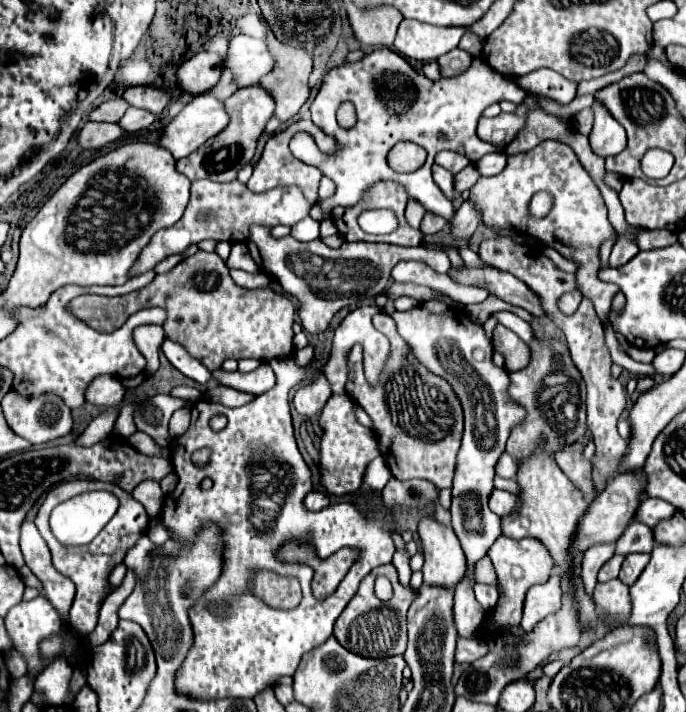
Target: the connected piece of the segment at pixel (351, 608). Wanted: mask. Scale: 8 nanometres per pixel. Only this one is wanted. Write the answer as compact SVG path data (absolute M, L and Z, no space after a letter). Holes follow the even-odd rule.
M384 564L380 568L374 568L366 580L360 584L360 592L356 592L356 596L352 598L352 602L348 604L348 608L344 608L344 612L340 614L340 620L336 620L336 628L334 628L334 636L336 640L348 648L354 654L362 654L366 658L388 658L394 654L404 654L406 650L406 612L410 608L410 604L416 600L418 590L414 590L412 586L402 586L398 582L398 574L396 568L392 564ZM378 576L386 576L392 582L394 594L388 602L382 602L376 598L374 594L374 580Z

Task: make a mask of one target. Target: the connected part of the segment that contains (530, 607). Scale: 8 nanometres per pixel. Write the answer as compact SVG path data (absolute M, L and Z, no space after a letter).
M552 574L546 584L532 586L526 594L524 602L524 616L520 626L530 632L538 622L542 622L546 616L560 610L562 602L562 588L560 588L560 576Z

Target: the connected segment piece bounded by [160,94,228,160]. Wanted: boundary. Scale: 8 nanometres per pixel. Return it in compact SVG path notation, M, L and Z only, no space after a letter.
M198 94L192 102L188 102L182 112L164 128L164 134L160 138L160 146L168 148L176 160L190 156L194 150L198 150L206 140L218 136L228 126L228 112L224 108L224 102L218 100L212 94Z

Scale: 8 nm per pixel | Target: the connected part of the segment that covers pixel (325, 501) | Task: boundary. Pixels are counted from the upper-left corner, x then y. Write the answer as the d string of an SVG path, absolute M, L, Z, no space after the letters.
M310 492L310 494L304 498L304 504L306 504L306 508L320 510L320 508L326 508L326 506L330 504L330 498L328 498L328 494L324 494L324 492Z

